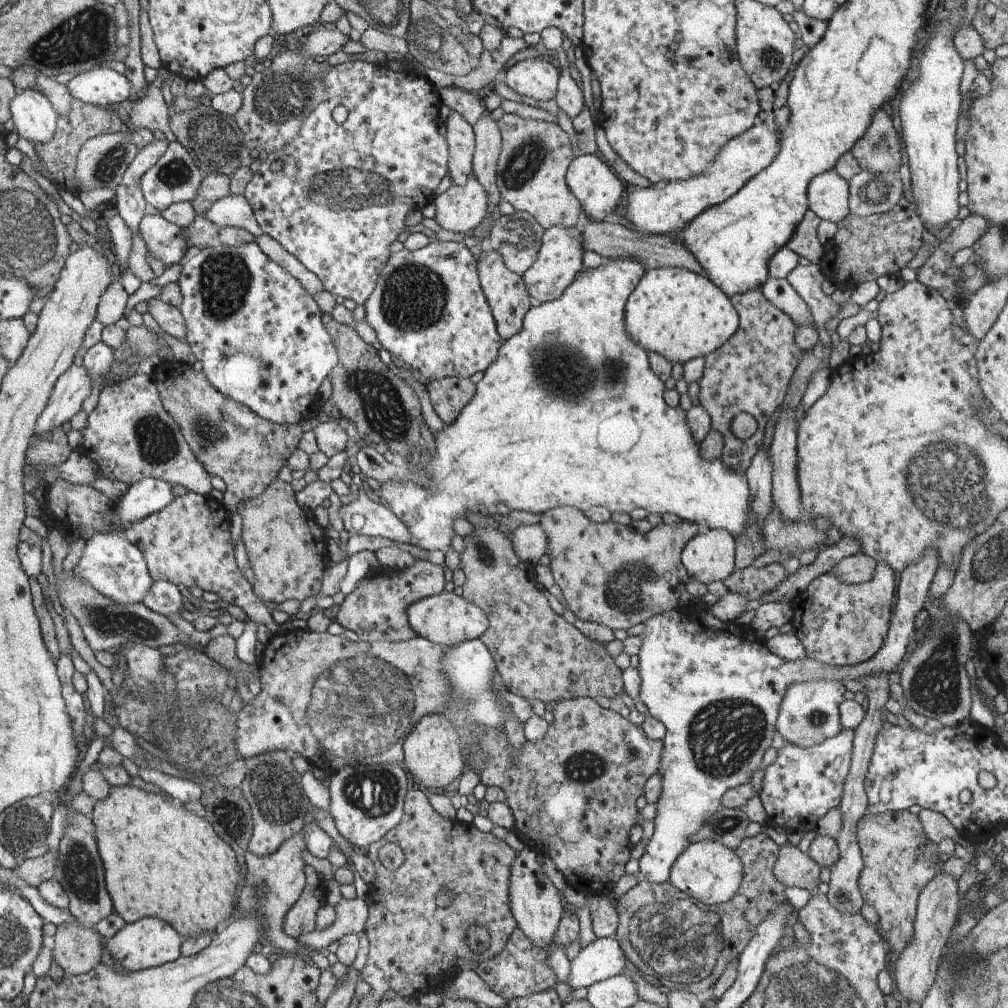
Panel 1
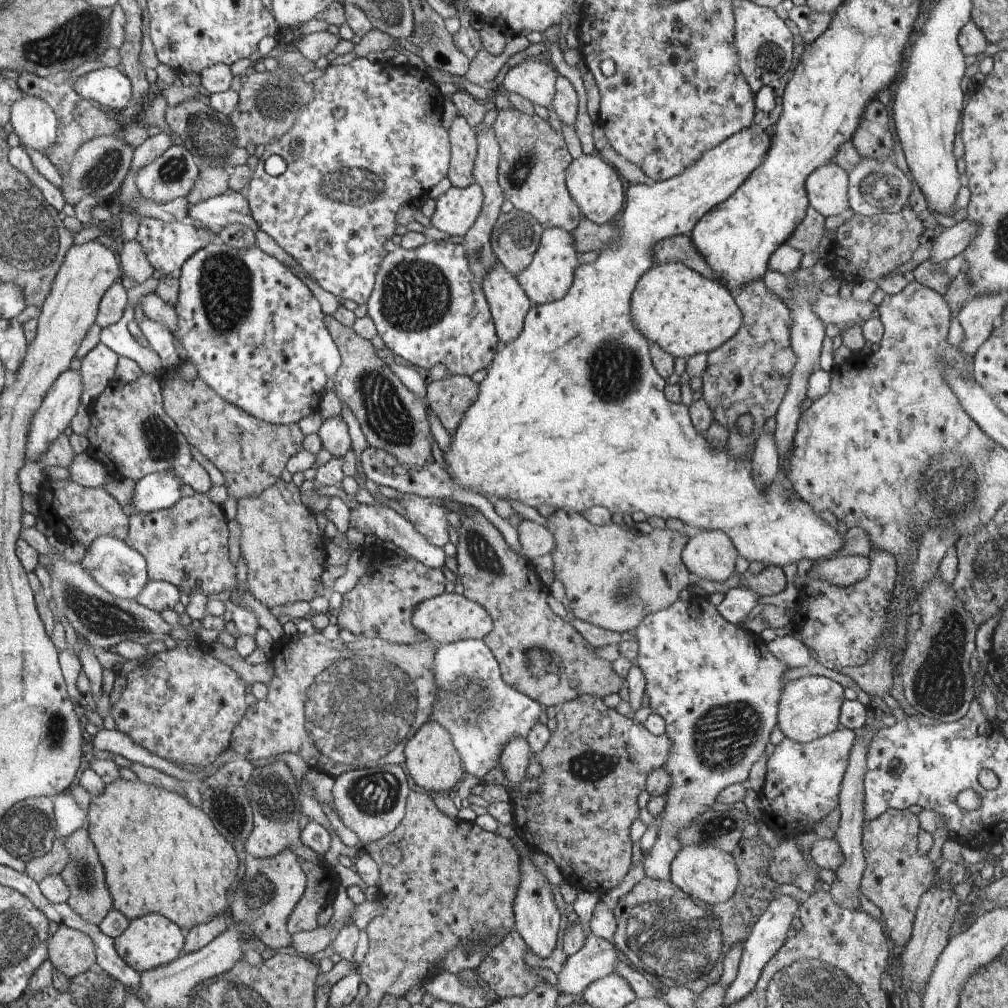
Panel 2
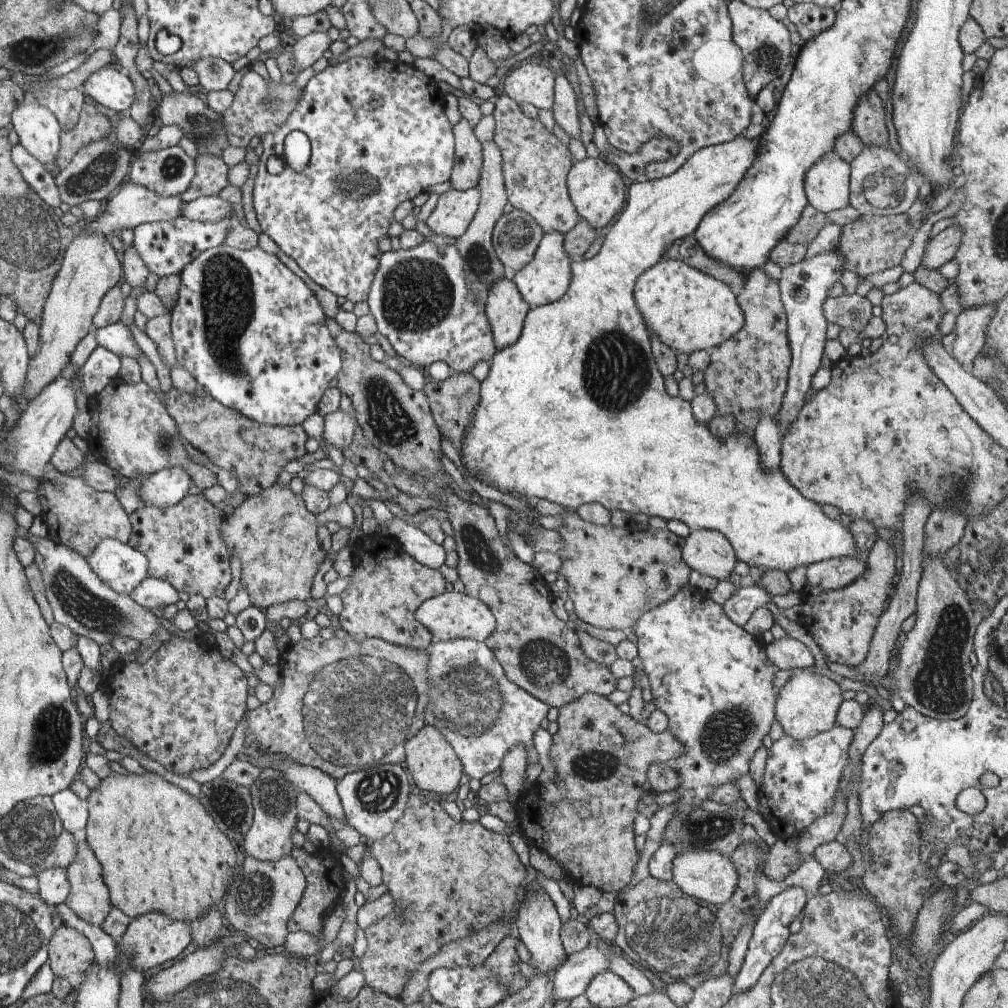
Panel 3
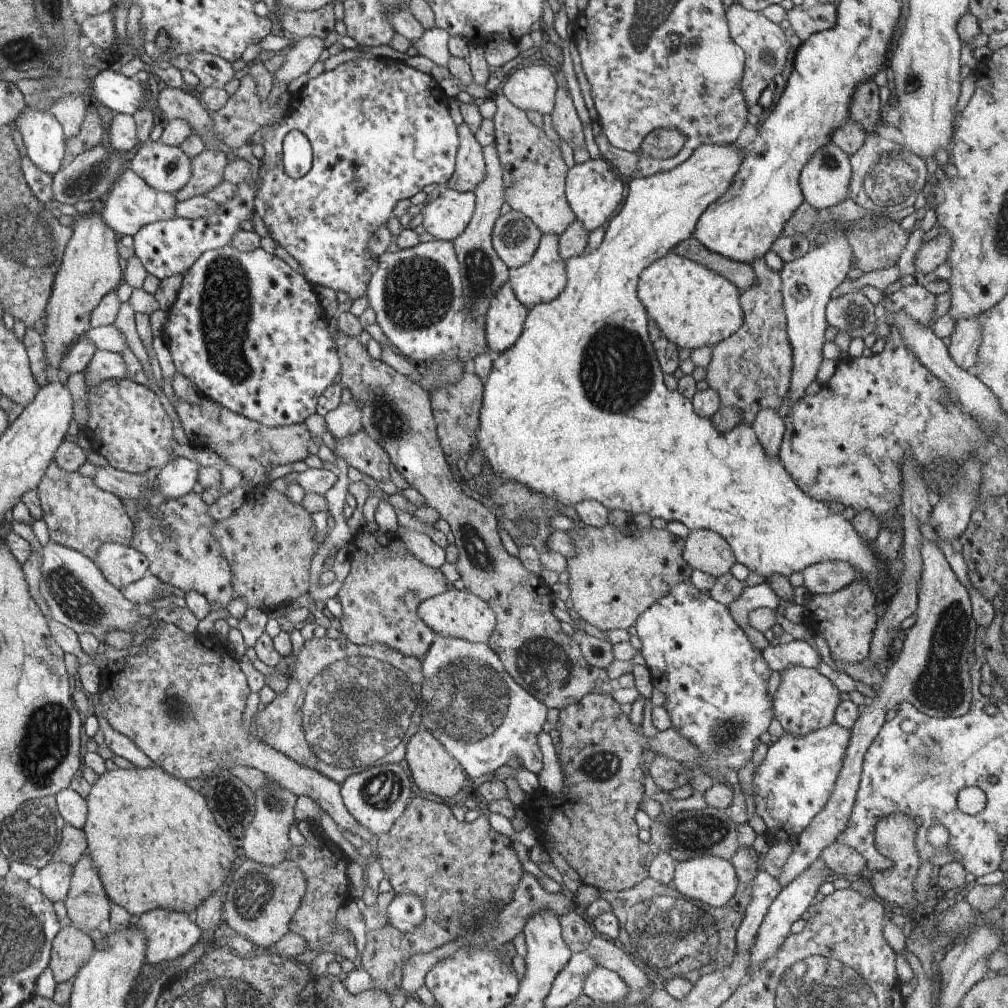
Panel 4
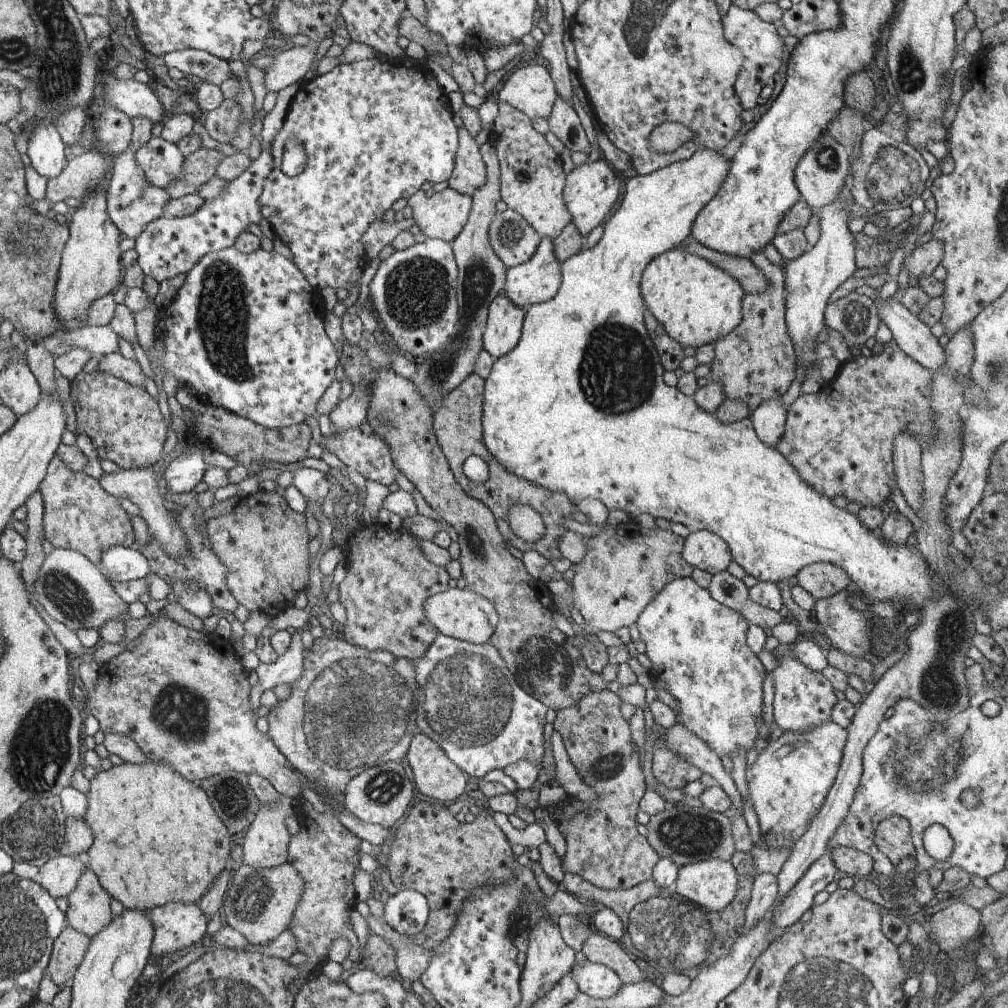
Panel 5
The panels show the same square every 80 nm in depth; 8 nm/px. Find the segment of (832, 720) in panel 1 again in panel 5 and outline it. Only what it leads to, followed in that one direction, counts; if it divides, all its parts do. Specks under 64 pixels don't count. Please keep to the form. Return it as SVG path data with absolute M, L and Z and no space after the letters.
M779 644L773 652L777 663L771 671L774 688L772 716L783 731L803 732L827 722L832 706L837 700L833 693L833 687L822 673L807 668L793 658L790 653L791 645Z

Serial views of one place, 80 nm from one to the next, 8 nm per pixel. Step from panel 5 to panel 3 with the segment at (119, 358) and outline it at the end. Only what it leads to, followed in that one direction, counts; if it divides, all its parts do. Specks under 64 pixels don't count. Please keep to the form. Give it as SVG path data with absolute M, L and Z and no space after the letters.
M97 345L75 373L77 386L84 395L96 394L107 383L118 380L120 357Z

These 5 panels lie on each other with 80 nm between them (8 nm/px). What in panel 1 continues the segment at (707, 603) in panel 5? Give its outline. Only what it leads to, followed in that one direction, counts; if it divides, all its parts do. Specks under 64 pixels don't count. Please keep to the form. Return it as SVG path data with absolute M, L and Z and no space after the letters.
M927 549L917 562L899 573L895 610L890 616L881 648L869 660L851 666L823 664L807 656L785 660L773 654L766 647L763 638L751 636L745 625L733 623L733 626L727 626L727 622L715 622L715 617L707 618L707 614L699 614L699 618L687 618L684 608L659 613L644 622L637 654L636 669L640 678L637 700L645 704L647 714L661 722L666 731L660 740L662 747L656 770L656 774L660 776L660 791L654 803L653 833L638 859L639 878L655 885L667 882L671 865L690 843L688 838L717 811L725 791L743 784L754 770L763 766L761 757L771 744L778 708L787 687L818 680L861 682L870 675L887 676L895 666L901 665L911 645L911 632L915 631L915 614L927 602L929 583L937 566L936 551Z

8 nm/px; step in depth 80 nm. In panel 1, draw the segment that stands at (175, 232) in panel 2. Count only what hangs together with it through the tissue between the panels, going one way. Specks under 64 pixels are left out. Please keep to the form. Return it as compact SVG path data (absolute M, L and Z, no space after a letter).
M159 213L143 215L138 224L138 233L145 241L146 249L158 258L165 268L179 264L188 256L182 230Z

